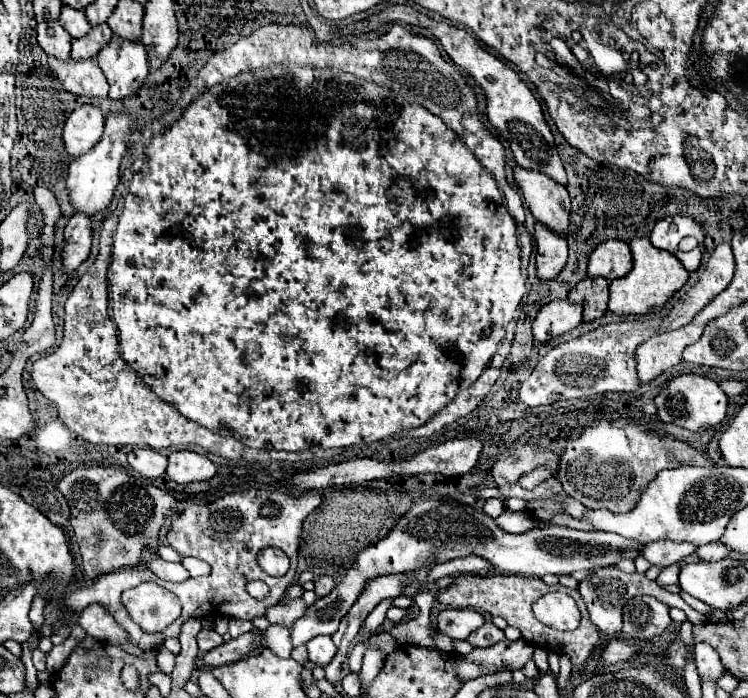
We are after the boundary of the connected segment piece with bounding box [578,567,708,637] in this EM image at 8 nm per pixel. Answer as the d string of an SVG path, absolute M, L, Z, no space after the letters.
M604 567L604 569L598 569L594 577L590 579L584 579L580 581L580 587L578 587L586 607L588 607L588 613L590 613L590 621L602 631L602 633L608 633L608 637L616 637L616 633L622 631L622 607L624 607L624 599L632 599L636 595L652 595L656 597L658 601L666 603L668 607L678 607L678 609L684 609L687 620L692 624L707 622L705 615L700 614L689 605L684 603L684 599L678 595L678 593L670 593L666 591L664 587L658 587L656 581L650 581L646 579L646 575L640 575L640 573L622 573L620 569L616 567Z

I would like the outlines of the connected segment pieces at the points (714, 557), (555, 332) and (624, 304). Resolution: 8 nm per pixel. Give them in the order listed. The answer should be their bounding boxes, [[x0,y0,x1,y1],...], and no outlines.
[[694,543,730,563],[532,299,582,343],[608,237,688,315]]

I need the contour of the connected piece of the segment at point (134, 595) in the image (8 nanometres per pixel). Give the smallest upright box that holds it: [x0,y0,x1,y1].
[122,583,180,633]

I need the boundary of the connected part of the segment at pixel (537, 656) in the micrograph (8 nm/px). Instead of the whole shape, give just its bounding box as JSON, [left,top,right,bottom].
[534,647,548,673]

